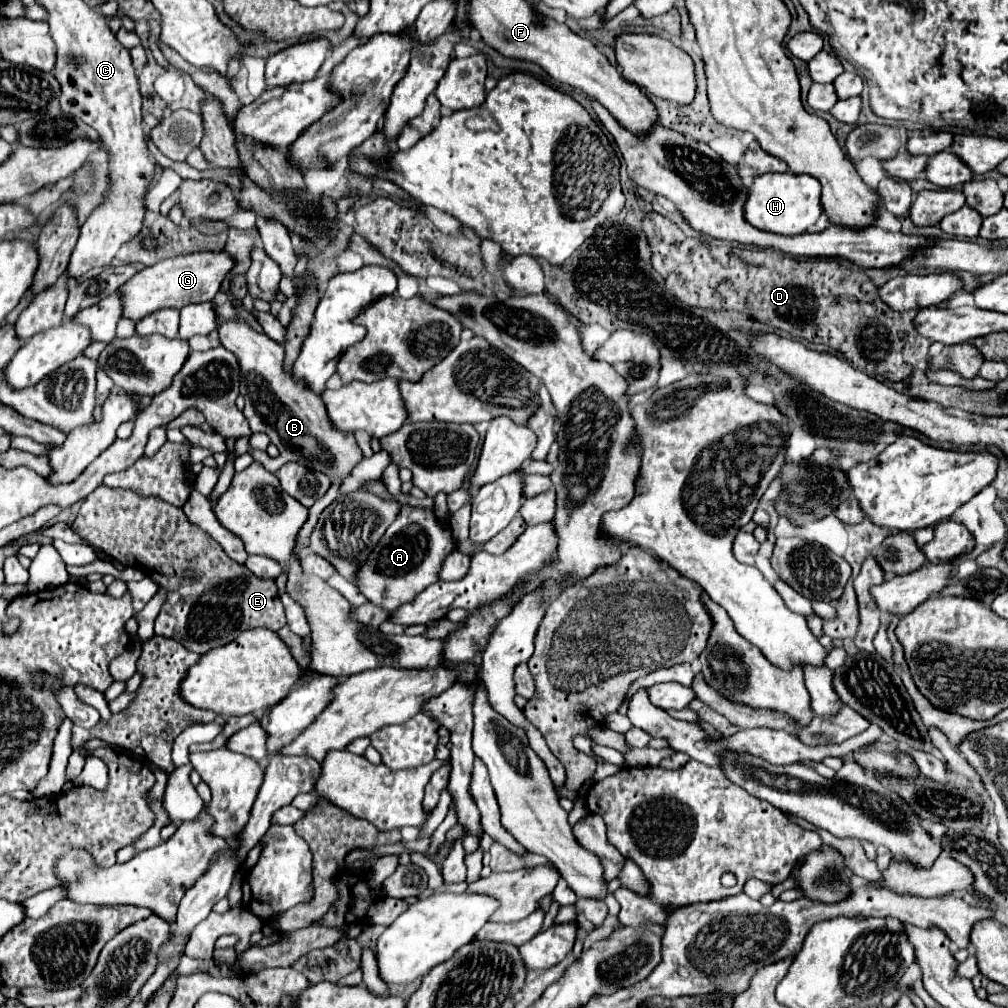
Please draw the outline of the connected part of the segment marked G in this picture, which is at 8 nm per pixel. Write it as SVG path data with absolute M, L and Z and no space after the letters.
M198 251L188 255L178 255L166 261L160 261L152 267L144 267L140 273L136 273L128 283L120 287L122 291L122 303L124 303L124 317L130 317L134 321L140 321L142 317L150 315L152 311L174 307L182 309L190 303L202 303L212 301L216 293L220 291L224 279L234 269L236 261L226 251Z

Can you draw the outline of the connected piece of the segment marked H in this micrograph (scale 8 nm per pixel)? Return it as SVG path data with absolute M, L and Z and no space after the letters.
M790 171L766 173L760 177L754 177L748 189L744 219L752 223L756 229L772 231L780 235L800 235L810 225L814 225L820 215L822 215L820 183L810 175L794 175Z

